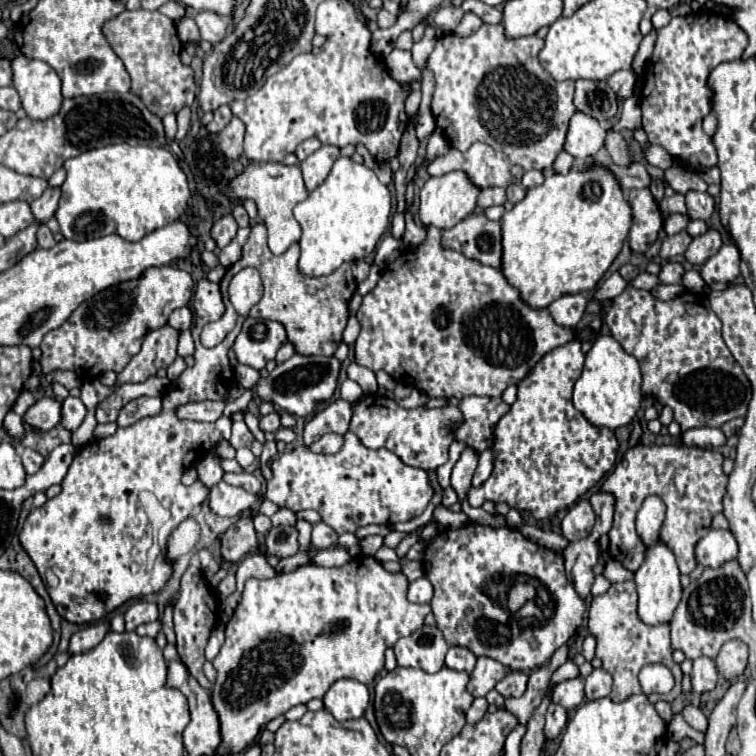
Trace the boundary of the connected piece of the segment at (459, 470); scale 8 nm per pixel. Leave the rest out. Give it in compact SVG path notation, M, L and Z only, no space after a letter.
M473 448L463 450L461 458L457 460L457 464L455 464L453 472L451 472L451 486L457 492L459 500L467 498L467 492L471 488L471 478L475 474L475 468L477 468L477 454L475 454L475 450Z

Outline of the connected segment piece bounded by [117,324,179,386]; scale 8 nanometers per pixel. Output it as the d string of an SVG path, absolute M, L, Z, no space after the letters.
M169 324L149 332L141 346L141 352L131 360L141 360L139 364L131 362L119 374L117 386L125 382L145 382L147 378L155 376L159 368L167 368L177 358L177 336L179 332L173 330Z

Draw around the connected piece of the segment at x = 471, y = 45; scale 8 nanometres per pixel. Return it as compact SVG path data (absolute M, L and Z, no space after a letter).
M483 24L473 36L443 34L437 38L435 48L427 58L427 68L435 74L431 112L435 116L437 128L453 148L465 152L477 140L505 152L511 164L519 164L523 170L545 170L553 166L557 154L563 150L569 120L577 112L573 104L575 82L555 82L551 74L545 72L537 62L541 48L543 40L537 36L509 40L505 36L503 24Z

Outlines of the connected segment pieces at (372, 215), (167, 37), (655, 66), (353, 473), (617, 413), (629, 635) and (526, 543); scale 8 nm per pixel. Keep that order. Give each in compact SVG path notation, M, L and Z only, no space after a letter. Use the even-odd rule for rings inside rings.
M337 158L329 176L307 200L295 206L295 220L301 224L301 258L299 272L305 276L327 276L343 262L367 258L385 234L391 220L392 197L389 188L381 184L373 170L351 158Z
M125 10L103 24L103 36L111 44L113 52L123 60L131 76L131 90L153 114L163 118L169 112L177 114L183 106L193 104L197 86L193 80L193 70L183 66L179 60L181 40L177 38L173 20L161 12Z
M715 12L673 18L667 26L657 30L655 52L645 68L641 92L643 130L651 144L663 146L693 172L717 166L717 152L711 136L703 132L703 118L711 112L709 100L713 100L713 92L709 92L707 84L709 72L721 62L739 60L747 42L747 34L731 16Z
M353 432L345 434L345 444L337 454L315 454L299 446L279 454L271 462L271 470L273 478L269 480L265 498L293 512L317 510L323 522L337 534L355 532L359 526L367 524L391 526L407 522L419 516L433 496L425 470L403 464L385 448L365 448Z
M599 334L593 348L587 352L583 374L575 382L573 404L589 422L611 430L629 424L637 414L641 404L641 366L611 334Z
M633 580L611 584L611 588L605 594L593 598L589 608L589 618L587 618L587 630L597 638L597 658L603 662L603 668L613 676L613 690L609 694L611 700L621 702L629 698L631 694L641 694L643 690L639 686L637 674L639 674L639 668L647 664L663 664L675 676L675 688L667 694L649 694L649 702L653 704L657 700L673 702L681 694L683 672L679 664L673 662L671 658L673 648L671 648L669 624L649 626L637 616L637 588Z
M467 524L457 530L441 530L425 548L423 562L425 576L435 588L431 608L437 628L443 632L447 644L465 646L475 656L489 656L511 670L531 672L545 666L555 650L573 638L577 634L577 628L583 626L587 606L565 576L563 556L531 542L519 530L511 530L507 526L493 528L483 524ZM515 582L533 584L535 600L531 600L533 606L525 604L517 614L511 614L507 606L507 594ZM525 608L531 608L531 614L525 616Z

